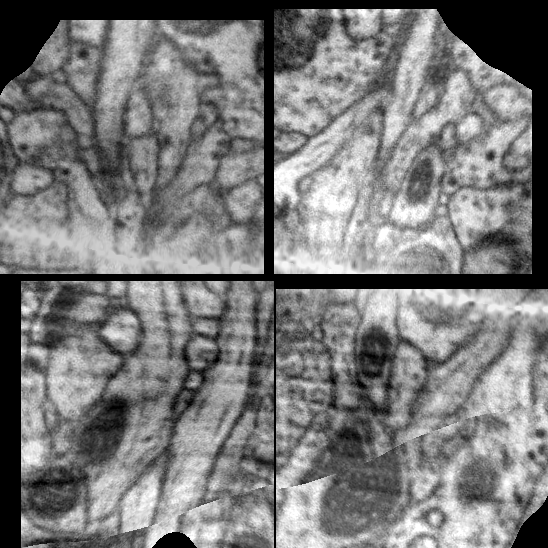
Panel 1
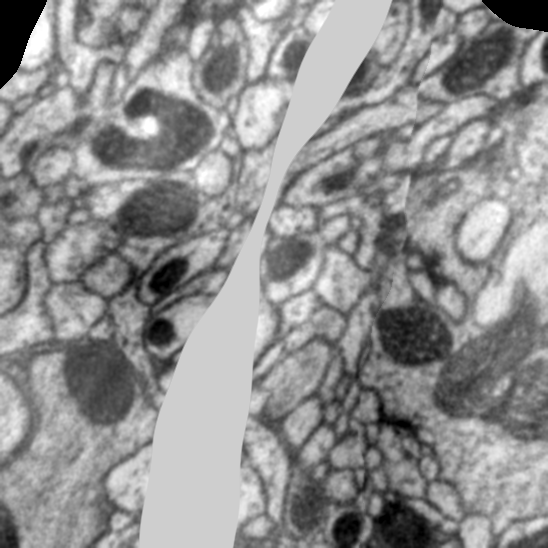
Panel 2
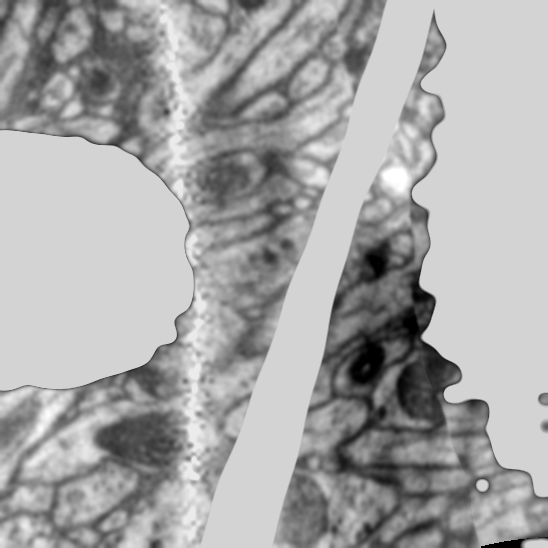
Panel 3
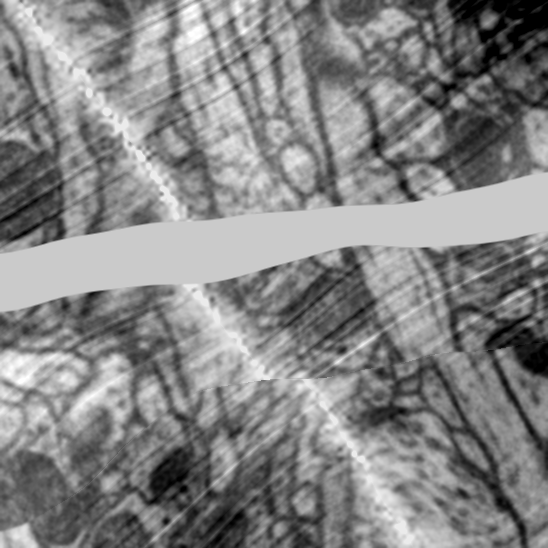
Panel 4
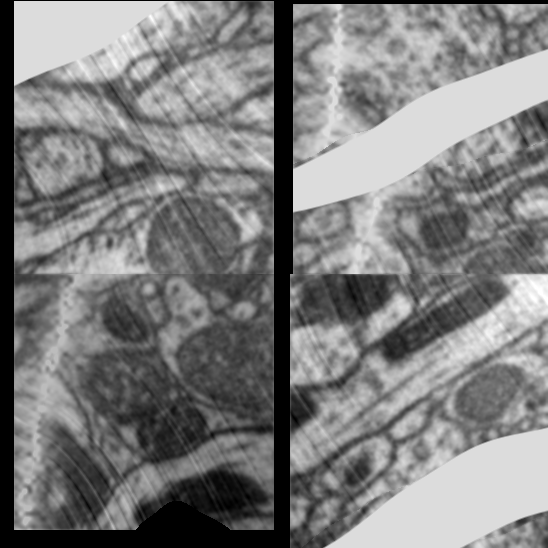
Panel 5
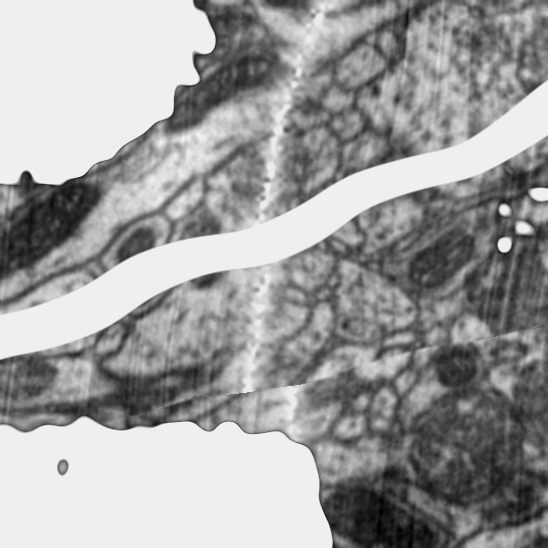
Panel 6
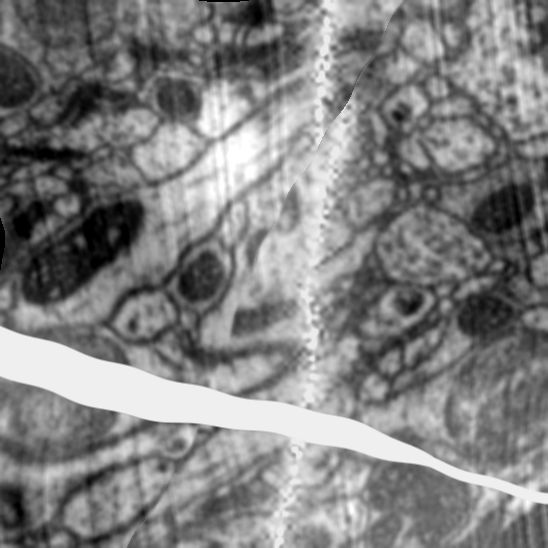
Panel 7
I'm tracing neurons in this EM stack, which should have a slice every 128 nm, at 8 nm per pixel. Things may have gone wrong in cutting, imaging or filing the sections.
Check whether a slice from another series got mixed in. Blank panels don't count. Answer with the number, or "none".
2

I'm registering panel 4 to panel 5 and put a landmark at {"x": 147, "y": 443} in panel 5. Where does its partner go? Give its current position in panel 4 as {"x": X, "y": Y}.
{"x": 21, "y": 475}

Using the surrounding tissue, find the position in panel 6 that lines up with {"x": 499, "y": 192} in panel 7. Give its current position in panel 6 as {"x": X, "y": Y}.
{"x": 434, "y": 246}

